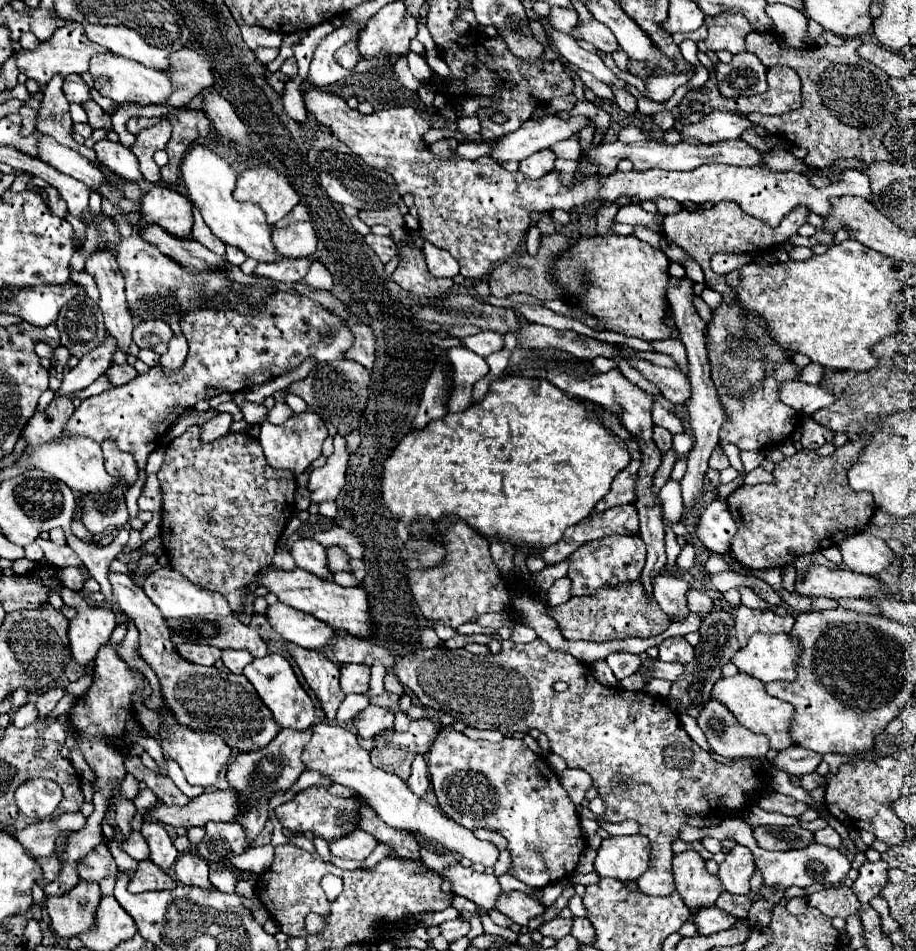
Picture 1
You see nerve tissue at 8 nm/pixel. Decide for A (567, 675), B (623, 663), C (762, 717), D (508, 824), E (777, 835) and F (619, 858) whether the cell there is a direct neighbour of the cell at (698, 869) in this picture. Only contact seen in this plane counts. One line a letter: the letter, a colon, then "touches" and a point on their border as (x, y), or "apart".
A: touches (671, 872)
B: apart
C: apart
D: apart
E: apart
F: apart

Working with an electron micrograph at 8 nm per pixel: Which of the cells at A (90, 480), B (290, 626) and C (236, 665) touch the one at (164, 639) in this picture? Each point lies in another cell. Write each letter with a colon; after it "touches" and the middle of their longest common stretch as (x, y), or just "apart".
A: apart
B: apart
C: touches (235, 672)

